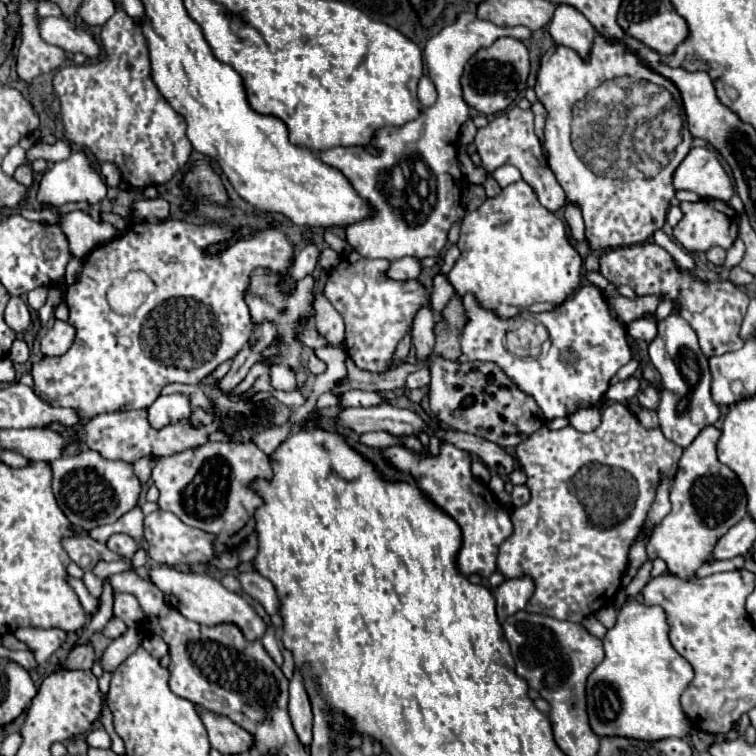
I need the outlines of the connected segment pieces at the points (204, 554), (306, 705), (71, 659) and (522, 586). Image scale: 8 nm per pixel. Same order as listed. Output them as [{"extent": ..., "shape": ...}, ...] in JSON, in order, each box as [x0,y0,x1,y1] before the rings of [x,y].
[{"extent":[144,510,214,566],"shape":[[[156,510],[144,518],[144,540],[148,544],[148,556],[158,564],[168,564],[168,566],[180,564],[182,566],[182,564],[208,562],[214,554],[214,536],[212,534],[186,526],[172,512],[164,512],[164,510]]]},{"extent":[290,672,312,746],"shape":[[[294,672],[294,678],[290,680],[290,718],[292,726],[304,746],[310,746],[312,742],[312,708],[308,694],[304,690],[302,676]]]},{"extent":[64,642,94,670],"shape":[[[86,642],[86,644],[74,648],[74,650],[68,654],[68,658],[66,658],[66,662],[64,662],[64,668],[68,668],[68,670],[90,670],[92,664],[94,664],[94,650],[92,650],[92,646]]]},{"extent":[494,576,534,620],"shape":[[[528,576],[504,580],[494,592],[498,620],[506,620],[508,616],[524,610],[532,594],[534,594],[534,582]]]}]

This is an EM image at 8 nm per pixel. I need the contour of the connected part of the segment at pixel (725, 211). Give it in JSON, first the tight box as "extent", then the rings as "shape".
{"extent":[674,200,738,252],"shape":[[[698,200],[694,204],[682,202],[680,208],[684,210],[684,218],[674,226],[674,238],[680,242],[688,252],[708,252],[714,246],[728,250],[738,236],[738,214],[726,204],[718,200]]]}

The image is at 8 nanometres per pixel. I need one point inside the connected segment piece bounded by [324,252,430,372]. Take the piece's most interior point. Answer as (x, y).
(378, 312)

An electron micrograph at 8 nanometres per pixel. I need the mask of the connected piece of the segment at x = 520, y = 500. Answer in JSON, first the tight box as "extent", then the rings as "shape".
{"extent":[512,486,530,506],"shape":[[[514,486],[514,490],[512,490],[514,506],[524,506],[528,500],[530,500],[530,490],[526,486]]]}

